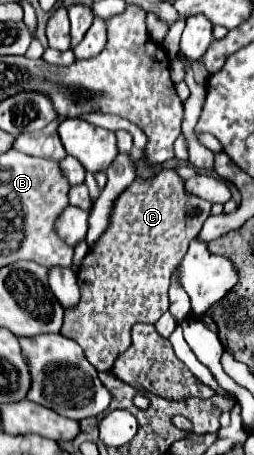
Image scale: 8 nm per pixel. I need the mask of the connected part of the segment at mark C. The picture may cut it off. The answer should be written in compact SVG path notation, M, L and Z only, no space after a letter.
M161 169L151 179L135 177L135 181L115 199L109 227L91 247L91 251L79 267L77 277L81 287L81 299L75 307L69 307L65 311L65 321L61 327L61 333L65 337L75 339L81 345L89 363L97 371L109 371L113 367L115 357L129 347L131 327L135 323L155 323L169 309L169 277L185 257L191 239L197 237L209 213L211 203L197 195L189 195L185 191L185 181L175 169Z

